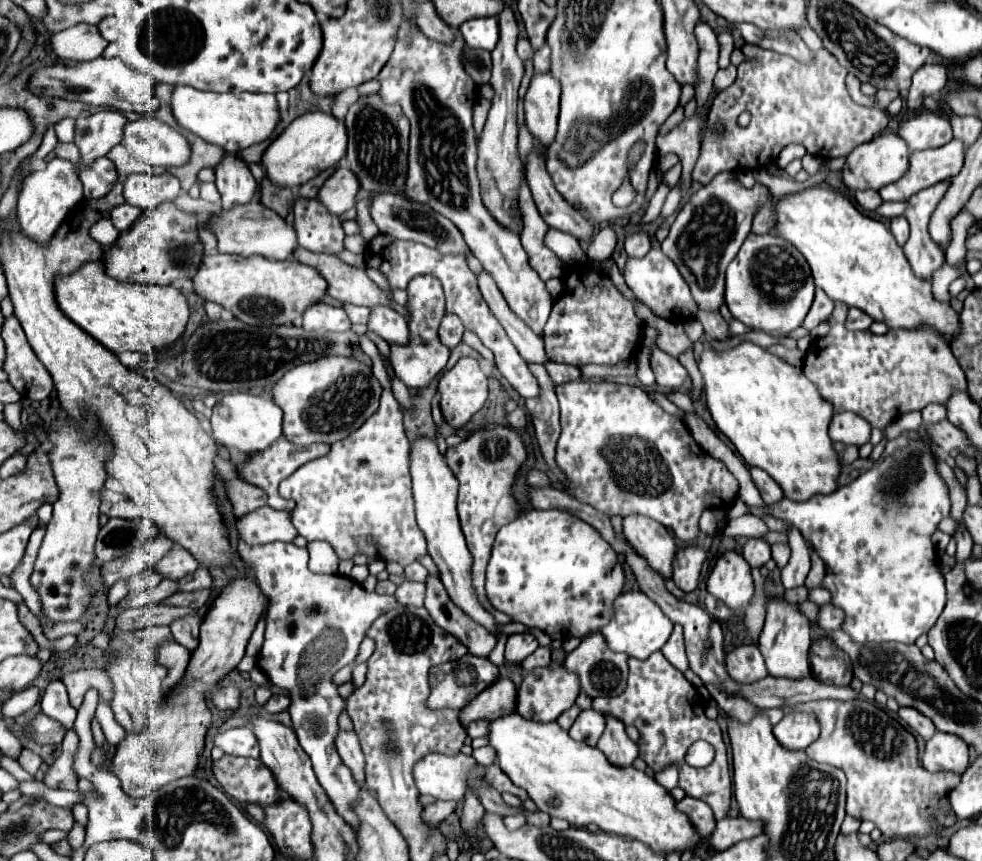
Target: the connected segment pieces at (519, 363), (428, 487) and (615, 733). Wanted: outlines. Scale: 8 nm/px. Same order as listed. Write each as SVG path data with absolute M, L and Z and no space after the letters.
M379 234L371 240L371 244L365 250L365 258L367 258L367 266L369 268L377 268L381 270L391 288L407 288L407 282L413 276L419 274L431 274L435 278L441 280L443 290L445 290L445 298L447 298L447 308L445 312L455 312L467 330L475 332L481 342L495 354L495 362L497 362L497 370L501 372L501 376L523 396L523 398L535 398L539 396L539 382L535 380L535 376L529 372L527 362L519 356L517 348L511 344L511 340L507 338L507 334L503 332L503 326L495 320L493 312L487 308L485 300L479 296L479 288L477 288L477 278L475 274L469 270L467 260L463 256L443 256L441 252L435 252L435 248L427 248L423 244L415 244L415 242L405 242L405 240L395 240L393 236L387 234Z
M419 436L411 442L409 462L411 462L417 524L425 532L429 556L433 558L433 562L437 564L437 568L441 572L441 582L443 582L447 594L465 614L469 614L475 622L483 624L485 628L489 628L491 632L497 634L495 620L491 620L489 612L483 612L483 608L479 608L479 602L475 600L475 592L471 588L471 580L469 580L471 578L471 574L469 574L471 554L467 550L467 544L465 544L465 538L463 538L463 532L461 532L461 526L459 526L459 518L457 518L455 504L457 504L459 482L457 482L455 474L447 466L447 462L445 462L443 454L439 452L435 440L425 438L425 436Z
M605 716L607 726L603 736L599 738L597 748L617 766L631 766L639 756L639 748L625 734L625 724L613 716Z

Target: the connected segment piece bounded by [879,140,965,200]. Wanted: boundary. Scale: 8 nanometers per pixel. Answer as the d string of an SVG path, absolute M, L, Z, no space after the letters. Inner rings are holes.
M951 140L949 144L933 150L921 150L909 154L909 168L897 180L879 190L883 200L909 200L915 192L957 176L963 166L965 146L961 140Z

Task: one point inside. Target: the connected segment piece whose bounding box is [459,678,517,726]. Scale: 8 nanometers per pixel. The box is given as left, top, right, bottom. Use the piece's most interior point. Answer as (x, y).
(500, 699)

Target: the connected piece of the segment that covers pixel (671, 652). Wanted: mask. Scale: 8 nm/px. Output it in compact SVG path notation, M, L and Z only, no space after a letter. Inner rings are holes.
M679 624L673 628L673 634L669 636L669 640L661 648L661 652L677 670L685 672L689 668L689 662L685 656L685 644L683 644L683 628L679 628Z

